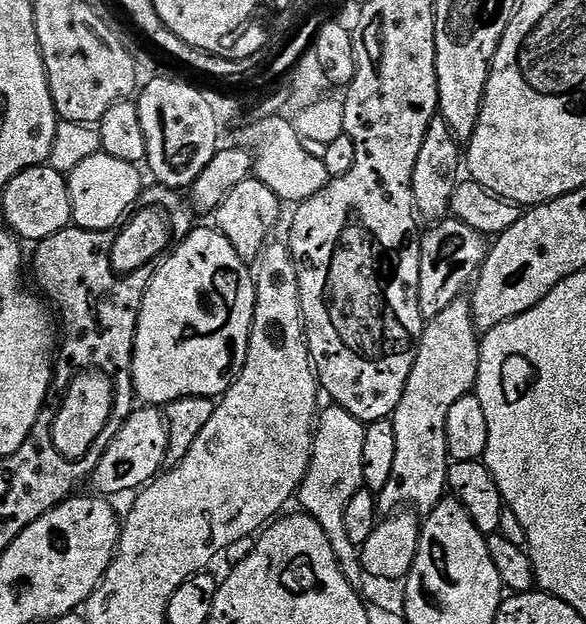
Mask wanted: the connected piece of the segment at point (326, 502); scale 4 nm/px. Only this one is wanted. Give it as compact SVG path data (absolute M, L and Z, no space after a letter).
M329 403L320 410L315 421L313 434L313 454L307 475L299 490L300 508L323 527L323 535L335 551L335 559L341 564L343 575L353 586L361 584L361 555L358 546L347 539L347 527L343 523L343 511L347 503L364 486L363 441L366 426L355 415L343 411L343 407Z

